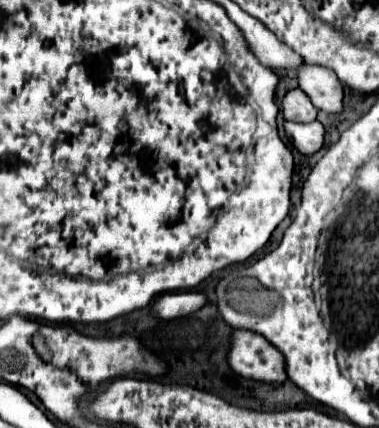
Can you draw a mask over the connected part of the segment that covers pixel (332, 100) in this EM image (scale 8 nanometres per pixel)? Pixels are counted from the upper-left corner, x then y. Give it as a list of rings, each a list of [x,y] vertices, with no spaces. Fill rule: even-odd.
[[[302,64],[296,72],[298,86],[308,94],[308,98],[318,110],[326,114],[336,114],[342,110],[344,88],[332,70],[324,66]]]

